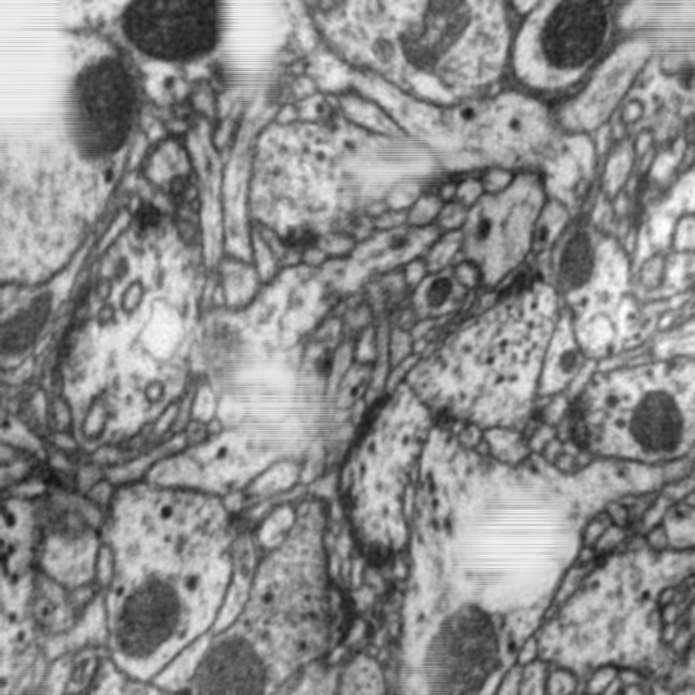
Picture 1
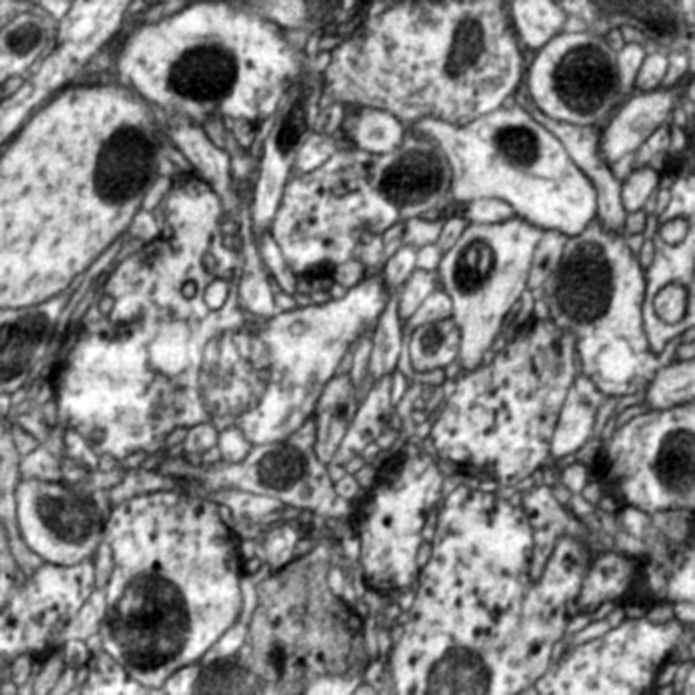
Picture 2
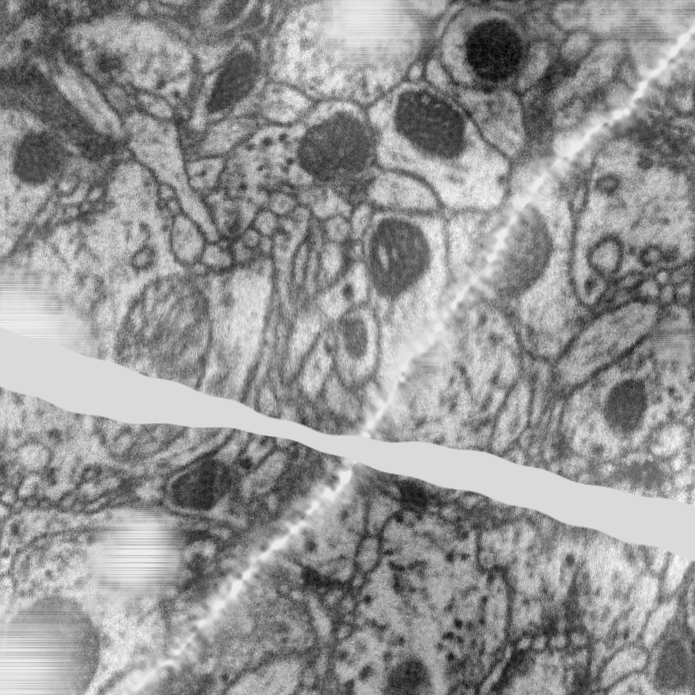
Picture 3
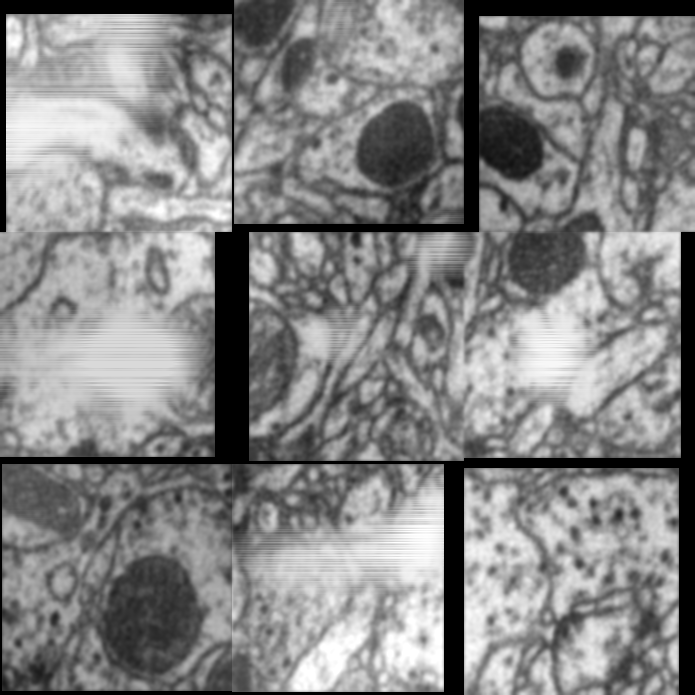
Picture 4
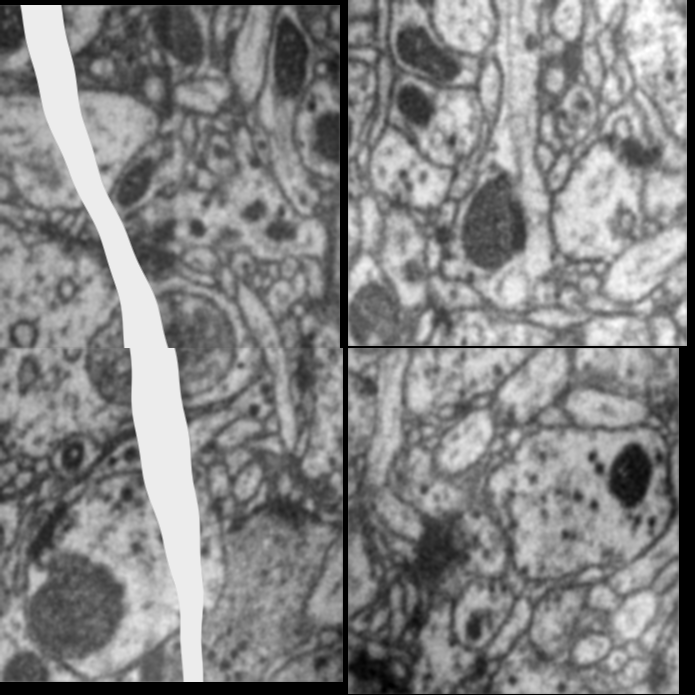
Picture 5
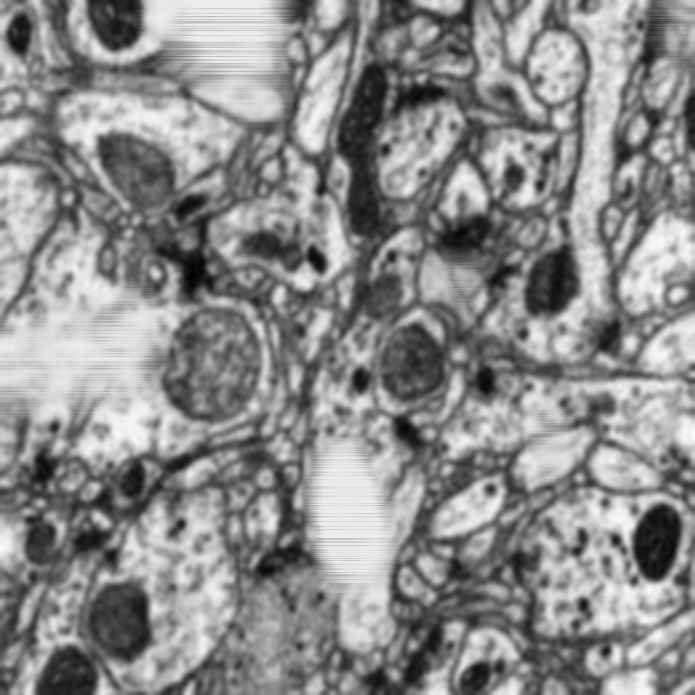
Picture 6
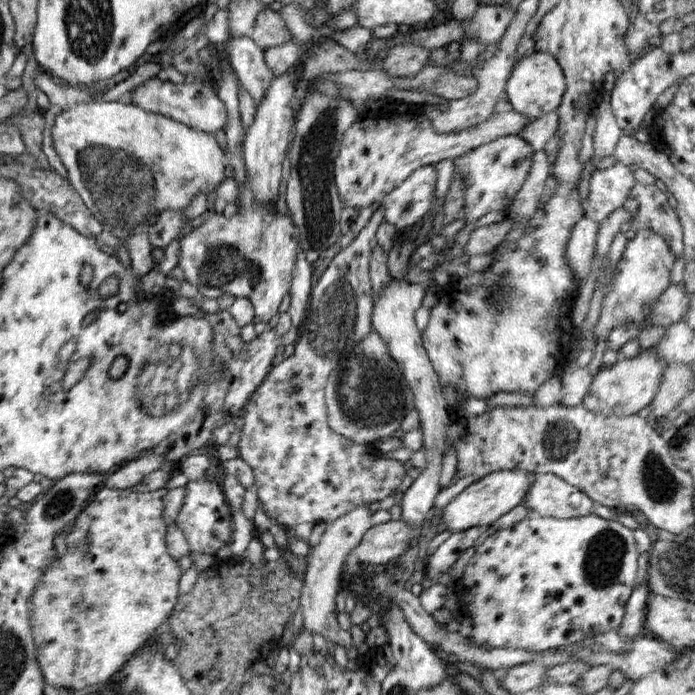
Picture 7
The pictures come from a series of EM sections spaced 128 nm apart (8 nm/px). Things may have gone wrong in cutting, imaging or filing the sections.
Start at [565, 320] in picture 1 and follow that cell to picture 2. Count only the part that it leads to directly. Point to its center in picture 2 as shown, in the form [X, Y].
[575, 426]

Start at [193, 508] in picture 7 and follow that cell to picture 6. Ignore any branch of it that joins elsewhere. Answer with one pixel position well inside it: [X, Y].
[263, 518]

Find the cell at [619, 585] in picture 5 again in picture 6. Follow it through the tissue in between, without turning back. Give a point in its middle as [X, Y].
[647, 649]

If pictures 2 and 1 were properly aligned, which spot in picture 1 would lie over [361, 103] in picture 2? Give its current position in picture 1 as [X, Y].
[337, 70]

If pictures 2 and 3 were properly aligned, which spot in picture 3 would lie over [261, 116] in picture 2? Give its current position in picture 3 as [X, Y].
[186, 101]

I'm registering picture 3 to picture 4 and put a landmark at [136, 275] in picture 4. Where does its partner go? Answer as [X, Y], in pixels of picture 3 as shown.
[97, 255]

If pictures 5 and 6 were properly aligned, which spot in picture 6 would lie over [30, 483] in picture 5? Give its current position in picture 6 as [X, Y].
[100, 493]

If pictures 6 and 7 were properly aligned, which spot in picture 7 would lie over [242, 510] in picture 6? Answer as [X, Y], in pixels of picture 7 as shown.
[192, 510]

